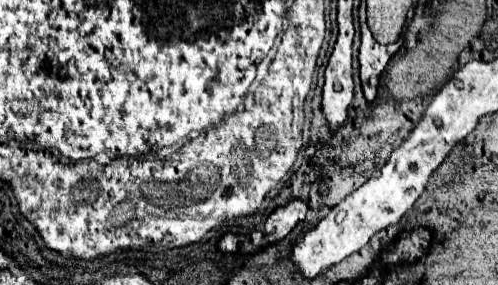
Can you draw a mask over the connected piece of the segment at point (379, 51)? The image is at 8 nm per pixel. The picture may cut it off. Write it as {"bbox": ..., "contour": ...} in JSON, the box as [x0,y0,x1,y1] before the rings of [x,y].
{"bbox":[360,41,402,103],"contour":[[[376,41],[360,45],[360,79],[362,79],[364,97],[366,97],[368,103],[372,103],[376,99],[380,75],[384,73],[388,61],[400,49],[400,45],[402,43],[380,45]]]}

